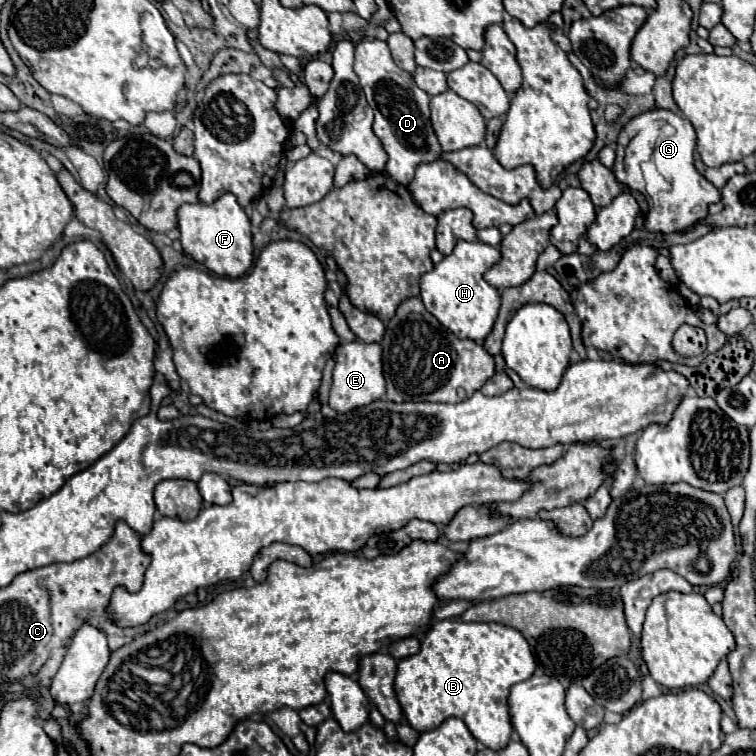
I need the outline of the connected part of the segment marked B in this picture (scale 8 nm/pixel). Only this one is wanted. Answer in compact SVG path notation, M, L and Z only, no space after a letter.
M435 621L421 641L421 651L413 657L399 661L399 671L395 679L397 699L409 721L409 725L423 733L433 731L445 719L457 717L463 719L471 735L489 749L503 749L513 735L513 725L509 717L509 689L515 683L529 679L537 663L533 659L531 647L525 637L507 625L501 623L465 623L465 621Z

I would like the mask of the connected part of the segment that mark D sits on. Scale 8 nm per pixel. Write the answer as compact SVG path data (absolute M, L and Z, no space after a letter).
M371 39L361 41L355 47L355 73L361 81L361 87L367 95L369 105L375 111L375 125L373 131L385 145L385 151L389 155L385 171L401 185L409 185L413 181L415 169L421 163L433 163L439 161L443 155L441 145L437 143L437 135L431 127L429 119L429 95L419 89L413 81L413 77L399 69L389 53L389 47L385 41Z

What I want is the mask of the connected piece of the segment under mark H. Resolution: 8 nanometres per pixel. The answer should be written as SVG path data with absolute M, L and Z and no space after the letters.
M459 241L451 255L443 257L441 263L433 267L431 273L421 277L421 301L425 309L439 319L439 323L449 329L459 339L485 339L499 313L501 295L489 285L483 275L501 259L501 251L485 245L481 241Z

